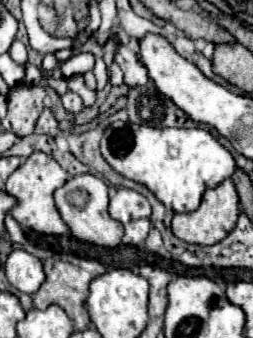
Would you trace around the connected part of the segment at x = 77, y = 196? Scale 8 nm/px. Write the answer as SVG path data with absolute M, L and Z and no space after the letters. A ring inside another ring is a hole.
M92 174L72 176L62 188L58 188L54 192L54 200L56 200L56 208L62 216L62 220L66 222L66 226L78 240L90 242L96 246L106 246L106 248L120 246L124 228L118 220L110 218L110 214L108 214L108 186L98 176L92 176Z

